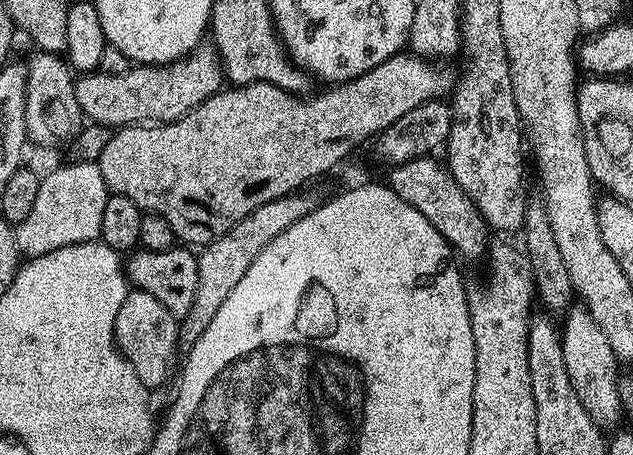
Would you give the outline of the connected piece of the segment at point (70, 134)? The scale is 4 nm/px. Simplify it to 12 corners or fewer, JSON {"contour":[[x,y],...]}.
{"contour":[[61,55],[26,65],[29,143],[70,144],[84,125]]}

